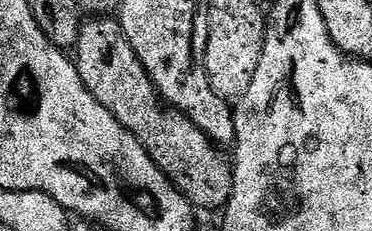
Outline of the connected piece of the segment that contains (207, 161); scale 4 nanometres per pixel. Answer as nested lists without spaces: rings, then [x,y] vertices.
[[[90,17],[86,19],[81,30],[77,32],[75,44],[75,62],[77,72],[83,81],[83,85],[123,125],[145,146],[147,153],[159,165],[159,169],[166,177],[182,191],[193,204],[194,208],[205,211],[220,212],[228,204],[233,192],[233,164],[228,154],[224,155],[222,148],[218,144],[212,143],[206,135],[198,129],[182,111],[174,111],[172,107],[166,105],[157,90],[153,87],[151,77],[147,69],[135,57],[135,49],[127,41],[127,37],[121,31],[120,22],[113,17]]]

